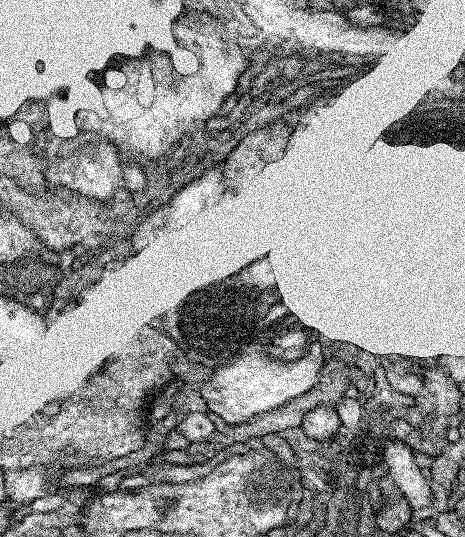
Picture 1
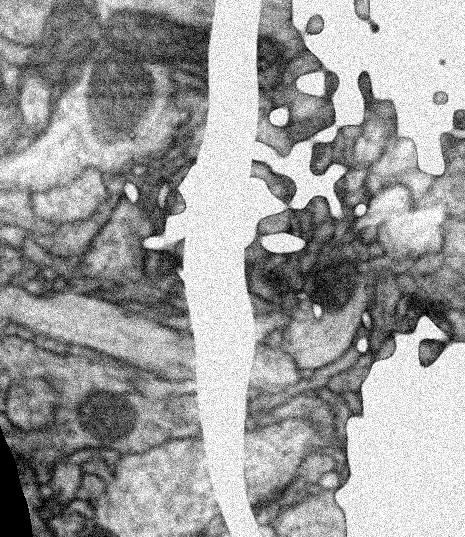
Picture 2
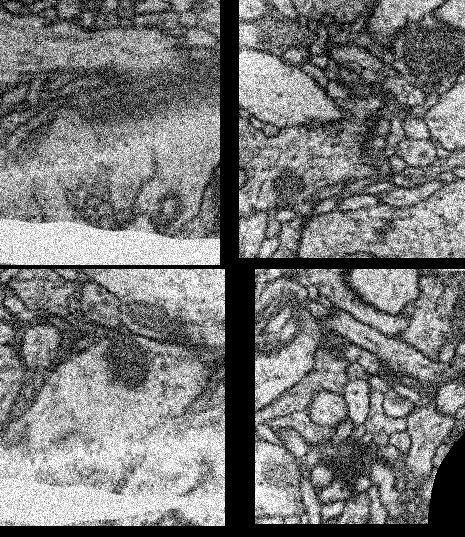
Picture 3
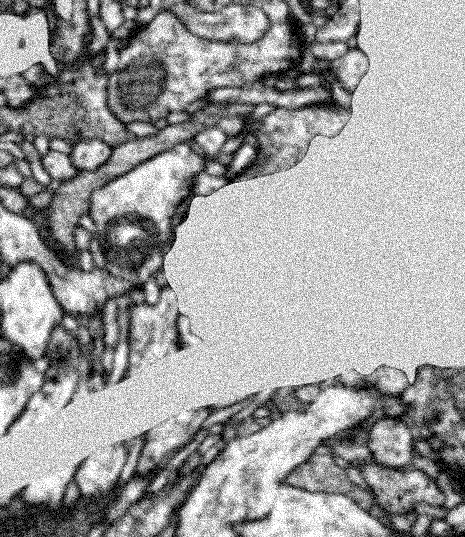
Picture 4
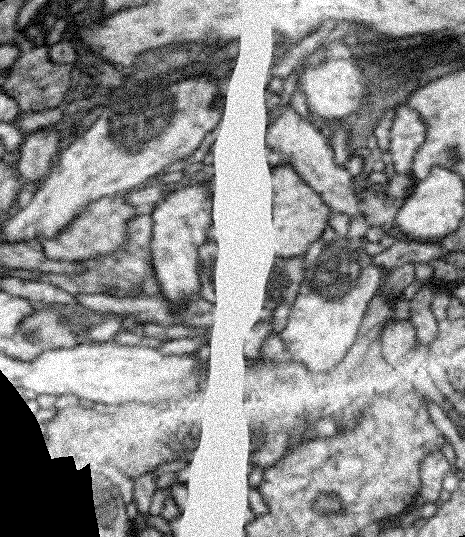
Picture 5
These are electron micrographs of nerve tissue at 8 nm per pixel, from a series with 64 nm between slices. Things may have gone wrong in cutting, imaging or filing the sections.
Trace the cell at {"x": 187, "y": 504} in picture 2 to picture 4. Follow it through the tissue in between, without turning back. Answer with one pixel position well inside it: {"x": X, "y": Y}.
{"x": 163, "y": 66}

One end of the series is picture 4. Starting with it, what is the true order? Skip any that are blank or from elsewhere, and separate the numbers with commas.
4, 1, 3, 5, 2

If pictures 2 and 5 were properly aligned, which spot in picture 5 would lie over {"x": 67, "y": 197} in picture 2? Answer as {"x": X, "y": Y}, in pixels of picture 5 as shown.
{"x": 86, "y": 235}

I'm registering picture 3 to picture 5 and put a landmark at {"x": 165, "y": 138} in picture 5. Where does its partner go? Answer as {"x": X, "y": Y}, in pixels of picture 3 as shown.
{"x": 139, "y": 405}

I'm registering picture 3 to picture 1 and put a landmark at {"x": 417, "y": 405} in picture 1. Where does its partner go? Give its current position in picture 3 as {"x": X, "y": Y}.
{"x": 408, "y": 430}

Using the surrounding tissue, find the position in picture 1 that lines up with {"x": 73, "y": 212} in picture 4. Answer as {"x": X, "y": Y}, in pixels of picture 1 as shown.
{"x": 337, "y": 363}

